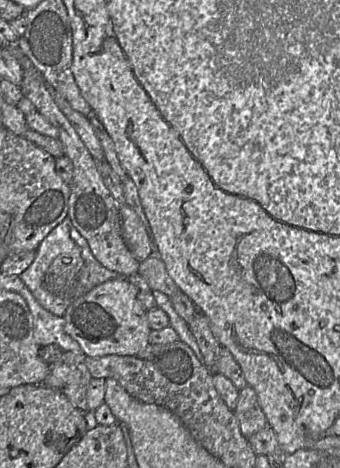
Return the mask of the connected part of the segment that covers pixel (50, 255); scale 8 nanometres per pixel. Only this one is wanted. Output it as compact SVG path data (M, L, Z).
M66 218L40 243L35 259L19 277L39 304L56 316L63 316L67 308L79 297L108 280L125 280L129 276L111 271L93 256L87 240Z

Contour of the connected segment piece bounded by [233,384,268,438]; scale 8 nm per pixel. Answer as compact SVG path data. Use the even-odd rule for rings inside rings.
M248 384L239 390L237 404L233 412L240 431L246 438L268 426L266 416L258 403L257 394Z

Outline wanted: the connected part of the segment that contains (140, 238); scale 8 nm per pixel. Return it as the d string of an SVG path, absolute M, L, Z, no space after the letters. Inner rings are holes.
M126 203L120 207L120 222L123 239L131 254L139 262L147 259L154 251L154 243L137 213Z

